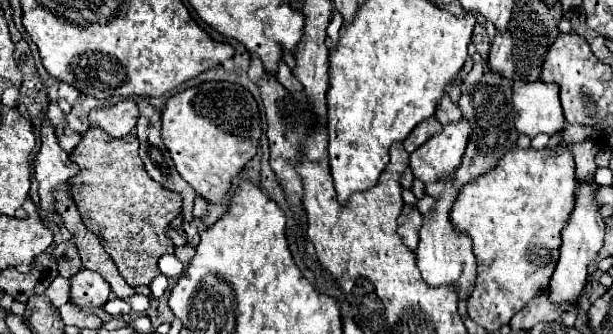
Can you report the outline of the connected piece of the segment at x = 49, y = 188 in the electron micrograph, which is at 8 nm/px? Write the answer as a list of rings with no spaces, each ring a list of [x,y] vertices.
[[[48,115],[42,117],[42,131],[40,131],[42,147],[34,159],[34,175],[40,183],[40,207],[42,217],[48,217],[54,211],[54,197],[52,191],[68,183],[70,177],[78,173],[76,165],[70,161],[68,153],[58,145],[58,139],[54,135],[54,125],[48,119]]]

